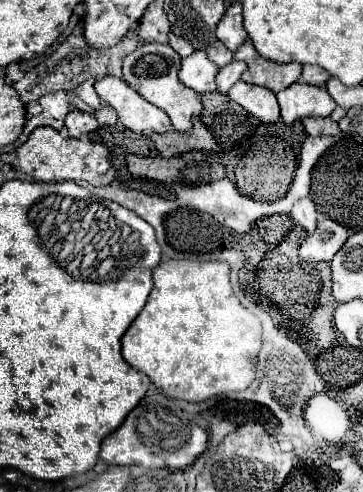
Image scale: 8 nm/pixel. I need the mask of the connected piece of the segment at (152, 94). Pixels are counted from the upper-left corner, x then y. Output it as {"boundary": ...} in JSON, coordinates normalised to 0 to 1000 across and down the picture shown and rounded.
{"boundary":[[[388,87],[361,112],[339,120],[339,161],[361,181],[372,181],[388,197],[399,197],[399,205],[449,222],[488,266],[521,266],[526,238],[548,234],[559,226],[559,213],[548,193],[532,181],[493,169],[488,161],[493,132],[499,132],[499,120],[466,91]]]}

